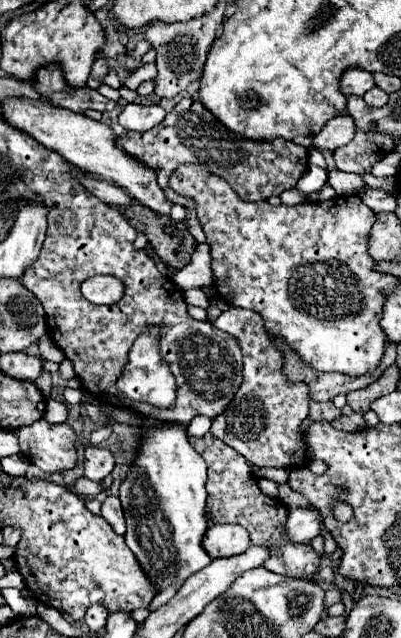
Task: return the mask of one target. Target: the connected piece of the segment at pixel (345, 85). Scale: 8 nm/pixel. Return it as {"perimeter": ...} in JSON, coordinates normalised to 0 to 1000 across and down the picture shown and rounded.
{"perimeter":[[[883,105],[883,108],[868,108],[868,111],[853,118],[848,136],[853,136],[853,146],[858,146],[863,152],[873,152],[873,149],[903,152],[918,139],[933,136],[933,124],[928,124],[928,114]]]}

